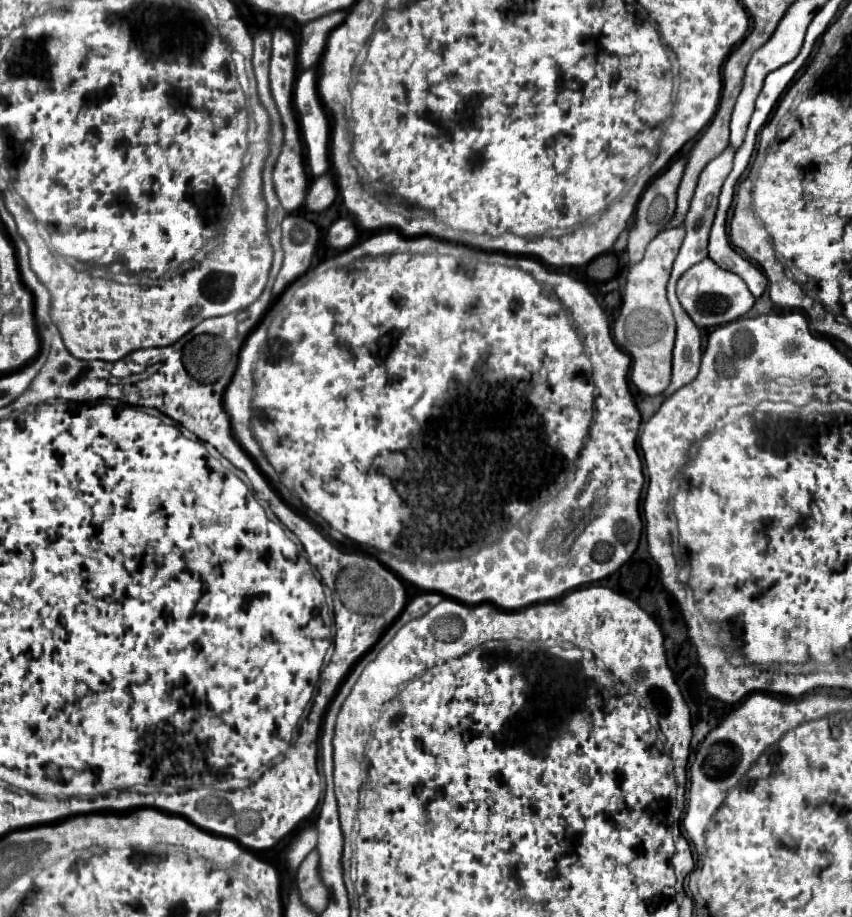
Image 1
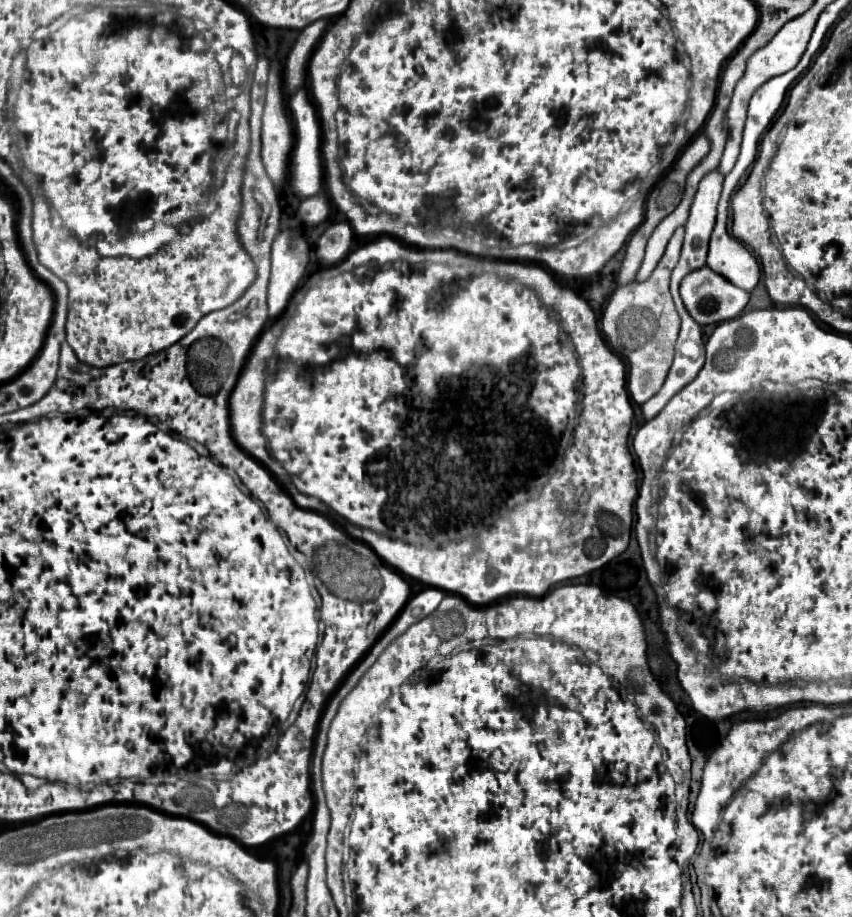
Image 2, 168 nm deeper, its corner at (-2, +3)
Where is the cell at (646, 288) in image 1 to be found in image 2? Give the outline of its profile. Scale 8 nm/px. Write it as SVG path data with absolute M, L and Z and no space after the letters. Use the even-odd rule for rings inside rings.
M676 228L674 236L670 238L664 256L660 258L658 266L646 278L644 282L628 282L620 286L602 318L602 334L610 348L628 360L628 390L634 398L634 402L644 404L648 398L652 398L664 384L664 378L672 366L674 356L674 344L680 330L680 318L674 308L672 296L668 292L668 280L678 264L680 248L682 248L684 228Z

